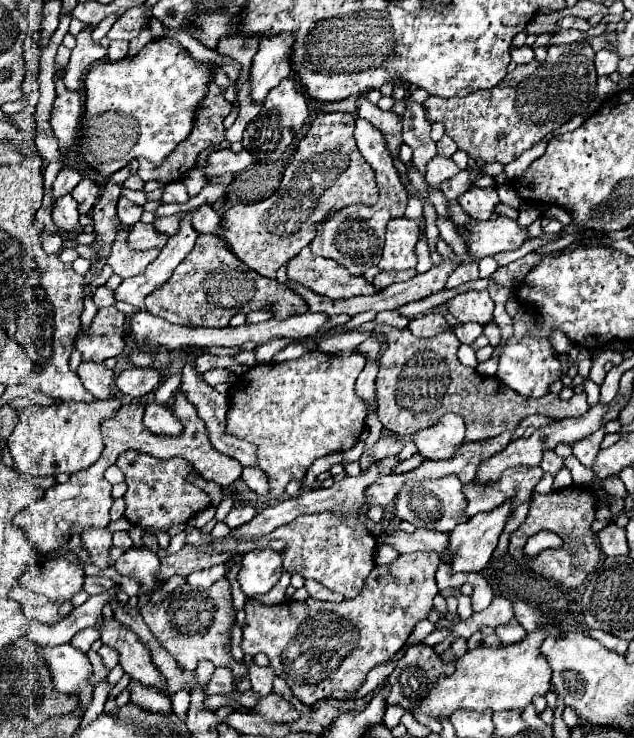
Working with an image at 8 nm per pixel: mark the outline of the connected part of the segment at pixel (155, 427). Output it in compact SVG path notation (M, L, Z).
M158 403L146 405L144 425L156 435L170 435L172 437L172 435L180 435L180 431L182 431L182 425L172 415L172 409L168 405L158 405Z

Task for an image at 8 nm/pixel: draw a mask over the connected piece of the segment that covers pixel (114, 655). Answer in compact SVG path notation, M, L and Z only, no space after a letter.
M102 645L98 653L100 653L100 657L104 659L104 665L106 665L108 669L114 669L114 667L118 665L120 655L118 655L118 651L116 651L116 649L112 649L112 647L108 647L108 645Z

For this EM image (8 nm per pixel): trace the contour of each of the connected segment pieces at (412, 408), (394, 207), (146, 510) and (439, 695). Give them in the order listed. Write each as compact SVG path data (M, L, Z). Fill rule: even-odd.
M374 321L356 327L356 331L376 331L386 337L384 353L378 361L380 371L376 377L376 399L378 399L378 417L384 429L396 435L412 435L424 427L430 427L438 421L438 399L452 399L446 403L444 411L462 415L466 423L466 439L482 441L500 435L502 431L514 431L518 423L528 415L544 415L550 419L580 417L588 411L586 393L574 393L572 399L562 401L556 393L548 393L540 399L524 399L516 395L510 387L504 387L500 379L480 375L476 369L464 367L456 351L460 341L452 331L440 333L432 339L418 339L410 329L394 329L390 325L378 325Z
M356 119L356 143L358 143L362 157L368 159L368 163L376 171L380 199L376 205L348 205L336 213L332 213L330 219L324 219L320 223L310 249L320 257L334 259L342 267L346 267L350 275L364 275L370 267L378 265L382 247L384 247L386 225L390 219L404 217L404 211L408 205L408 195L404 191L396 167L392 165L392 155L388 155L388 147L386 147L380 131L376 131L376 127L372 127L368 121Z
M124 451L118 457L116 465L124 471L126 485L128 485L128 491L124 495L126 501L124 517L136 527L166 531L172 525L190 521L190 517L210 507L208 493L186 481L186 475L192 471L192 465L186 463L186 459L182 457L158 459L138 451Z
M536 629L514 645L502 645L498 649L476 647L472 651L466 651L466 655L456 663L456 671L450 677L438 679L436 687L432 687L424 703L420 703L420 707L416 707L416 711L412 713L424 713L442 721L448 719L456 709L468 709L478 713L486 709L524 709L534 695L546 695L550 691L552 669L540 653L544 635L544 629Z

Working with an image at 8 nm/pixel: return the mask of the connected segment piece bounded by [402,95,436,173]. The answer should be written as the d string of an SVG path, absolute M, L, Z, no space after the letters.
M408 95L404 97L406 101L406 113L402 115L402 139L404 143L414 151L412 161L416 163L418 171L426 171L426 163L436 155L436 143L430 139L430 125L426 121L424 107L410 99Z

